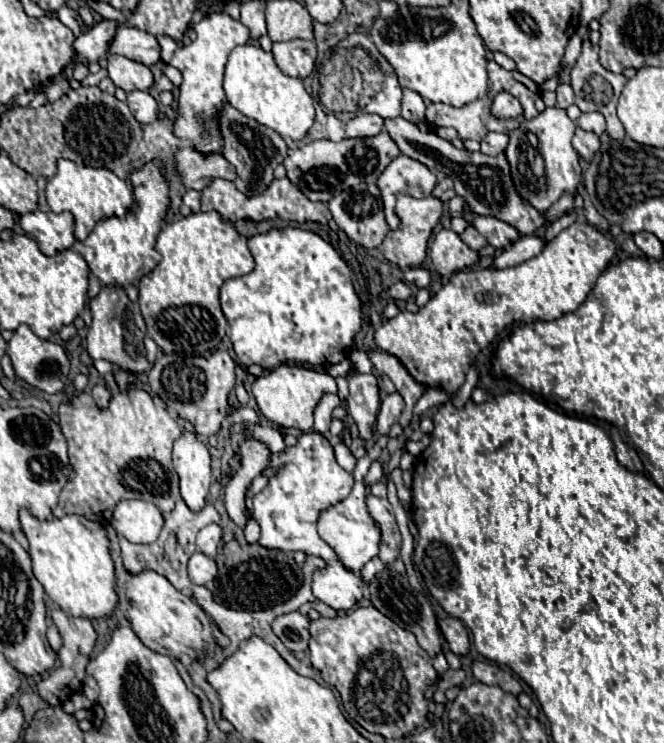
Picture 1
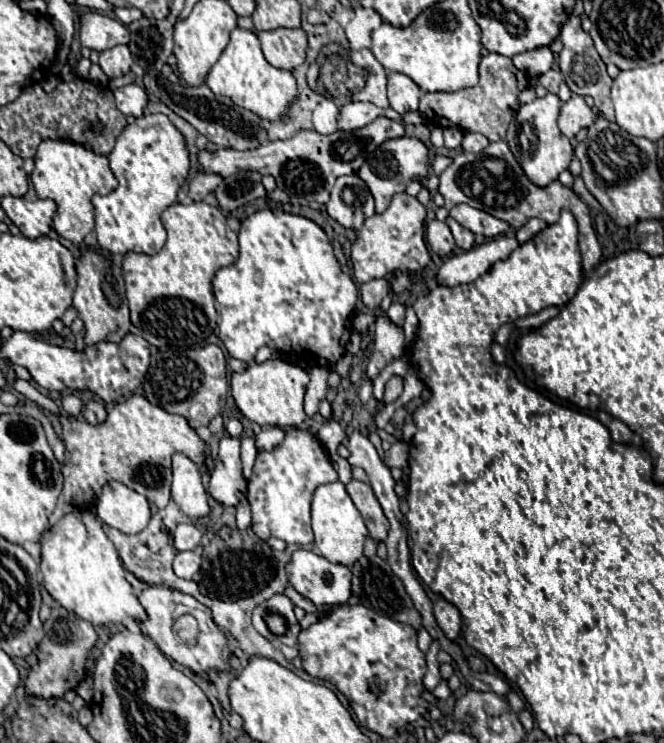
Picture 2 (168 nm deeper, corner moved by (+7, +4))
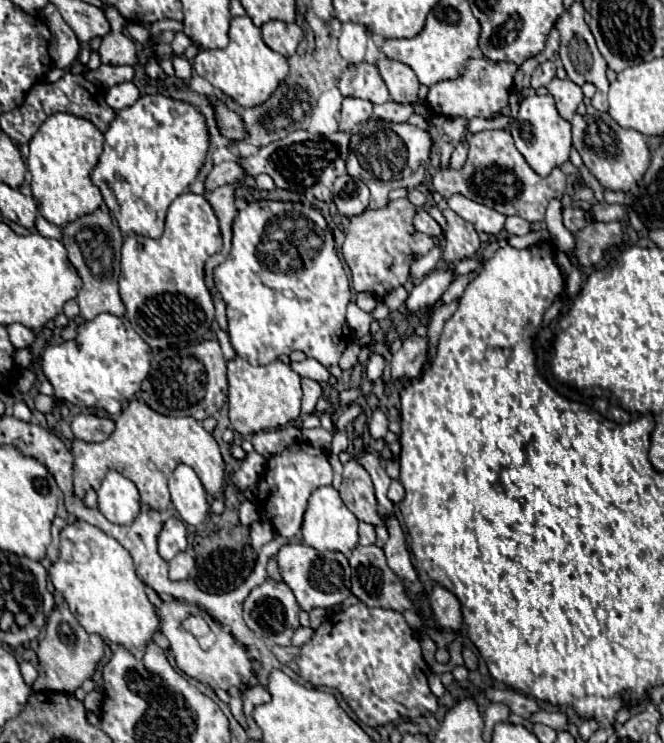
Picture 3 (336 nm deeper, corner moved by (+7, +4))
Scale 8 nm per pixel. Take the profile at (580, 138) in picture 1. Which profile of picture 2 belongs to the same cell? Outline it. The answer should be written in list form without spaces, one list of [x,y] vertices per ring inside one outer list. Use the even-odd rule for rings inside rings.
[[[573,94],[567,102],[563,102],[559,114],[559,130],[567,138],[573,138],[581,128],[589,128],[593,122],[595,122],[595,114],[585,104],[583,96]]]

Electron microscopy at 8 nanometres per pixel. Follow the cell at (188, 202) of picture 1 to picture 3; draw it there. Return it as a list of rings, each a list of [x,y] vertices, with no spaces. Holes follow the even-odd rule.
[[[221,162],[221,164],[213,166],[213,170],[209,172],[209,176],[205,180],[205,192],[213,192],[219,186],[237,182],[243,176],[245,176],[245,172],[239,166],[239,162]]]

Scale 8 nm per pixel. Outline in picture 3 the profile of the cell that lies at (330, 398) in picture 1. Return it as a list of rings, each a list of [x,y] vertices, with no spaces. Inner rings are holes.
[[[303,378],[301,380],[301,386],[303,386],[303,404],[301,404],[301,412],[303,414],[311,414],[315,410],[315,404],[317,400],[321,398],[321,386],[311,380],[311,378]]]

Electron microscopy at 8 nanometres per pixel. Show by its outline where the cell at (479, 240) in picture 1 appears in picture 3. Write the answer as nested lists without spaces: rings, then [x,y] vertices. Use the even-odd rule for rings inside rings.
[[[445,210],[445,220],[449,226],[447,226],[447,244],[445,244],[443,258],[447,262],[473,258],[481,248],[475,228],[451,210]]]

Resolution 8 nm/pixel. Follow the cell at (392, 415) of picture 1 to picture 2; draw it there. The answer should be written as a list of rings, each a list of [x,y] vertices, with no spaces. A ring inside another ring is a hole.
[[[391,376],[387,386],[385,386],[385,398],[383,402],[389,404],[389,402],[395,402],[403,392],[403,378],[401,376]]]

